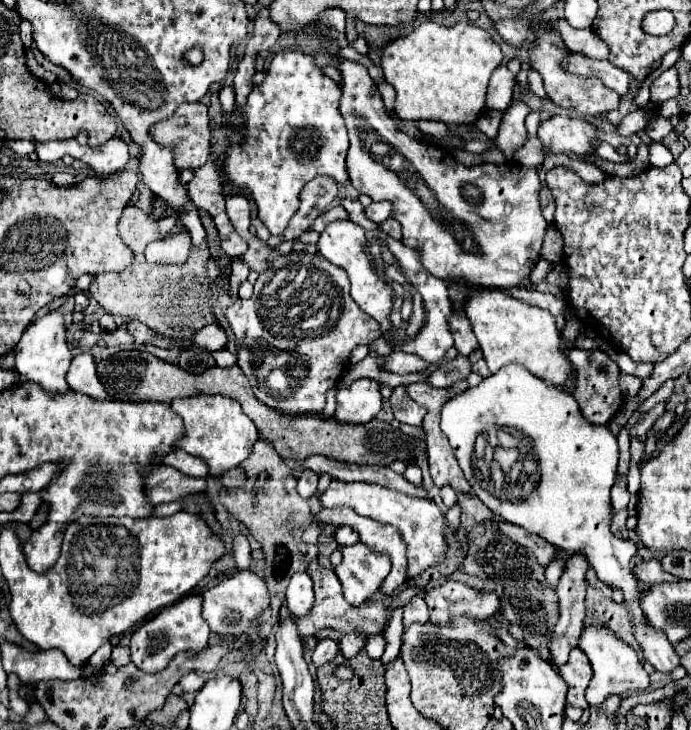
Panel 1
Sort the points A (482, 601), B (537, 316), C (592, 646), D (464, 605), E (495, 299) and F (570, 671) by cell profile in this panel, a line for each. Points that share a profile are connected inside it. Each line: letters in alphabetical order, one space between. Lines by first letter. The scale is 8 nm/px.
A D
B E
C
F

